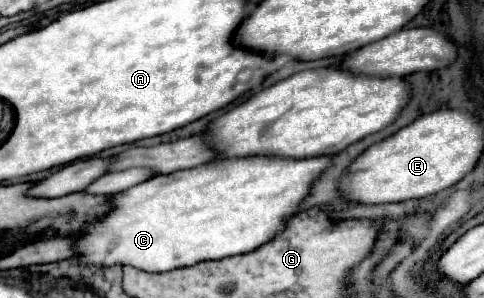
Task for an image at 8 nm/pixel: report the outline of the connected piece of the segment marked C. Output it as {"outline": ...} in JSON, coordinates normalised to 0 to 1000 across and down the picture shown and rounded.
{"outline":[[[504,523],[504,530],[455,530],[421,557],[393,570],[368,570],[355,584],[318,591],[260,644],[236,658],[236,698],[223,732],[186,752],[169,805],[157,819],[155,866],[178,886],[231,893],[269,886],[302,913],[343,913],[376,893],[397,893],[417,872],[455,872],[483,852],[508,852],[533,839],[545,812],[558,812],[587,772],[587,745],[612,718],[612,691],[628,678],[645,597],[661,597],[690,523],[649,530],[591,530],[591,523]]]}

